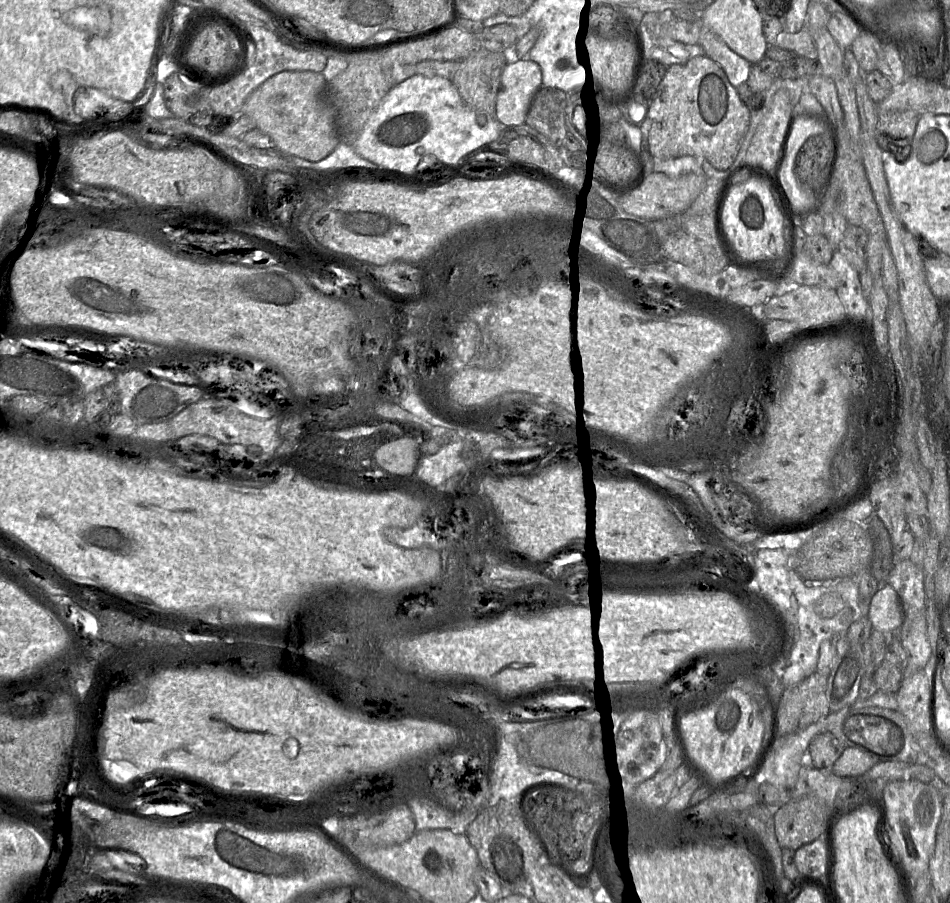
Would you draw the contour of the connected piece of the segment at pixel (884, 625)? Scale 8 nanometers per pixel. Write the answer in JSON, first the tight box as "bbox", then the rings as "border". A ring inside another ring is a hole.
{"bbox":[868,584,904,634],"border":[[[880,584],[873,596],[868,619],[875,630],[896,634],[904,621],[904,612],[897,592],[889,584]]]}

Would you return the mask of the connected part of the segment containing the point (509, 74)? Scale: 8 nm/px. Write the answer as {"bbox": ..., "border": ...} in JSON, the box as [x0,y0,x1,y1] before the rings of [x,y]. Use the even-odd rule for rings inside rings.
{"bbox":[495,59,542,127],"border":[[[531,59],[507,61],[499,76],[495,117],[505,127],[523,124],[530,99],[542,85],[542,70]]]}

